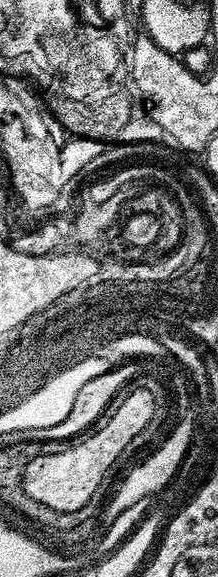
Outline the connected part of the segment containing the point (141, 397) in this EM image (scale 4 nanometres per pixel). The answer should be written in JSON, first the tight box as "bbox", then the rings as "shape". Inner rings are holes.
{"bbox":[22,391,153,513],"shape":[[[144,391],[135,392],[123,403],[121,410],[114,415],[105,430],[91,430],[85,437],[66,445],[71,447],[66,447],[63,451],[47,450],[40,457],[28,461],[28,469],[24,469],[22,478],[24,496],[31,504],[47,512],[76,513],[81,507],[90,507],[90,498],[101,489],[106,476],[111,474],[109,463],[113,462],[114,456],[129,442],[130,436],[137,434],[145,426],[150,418],[150,411],[153,411],[150,395]]]}

